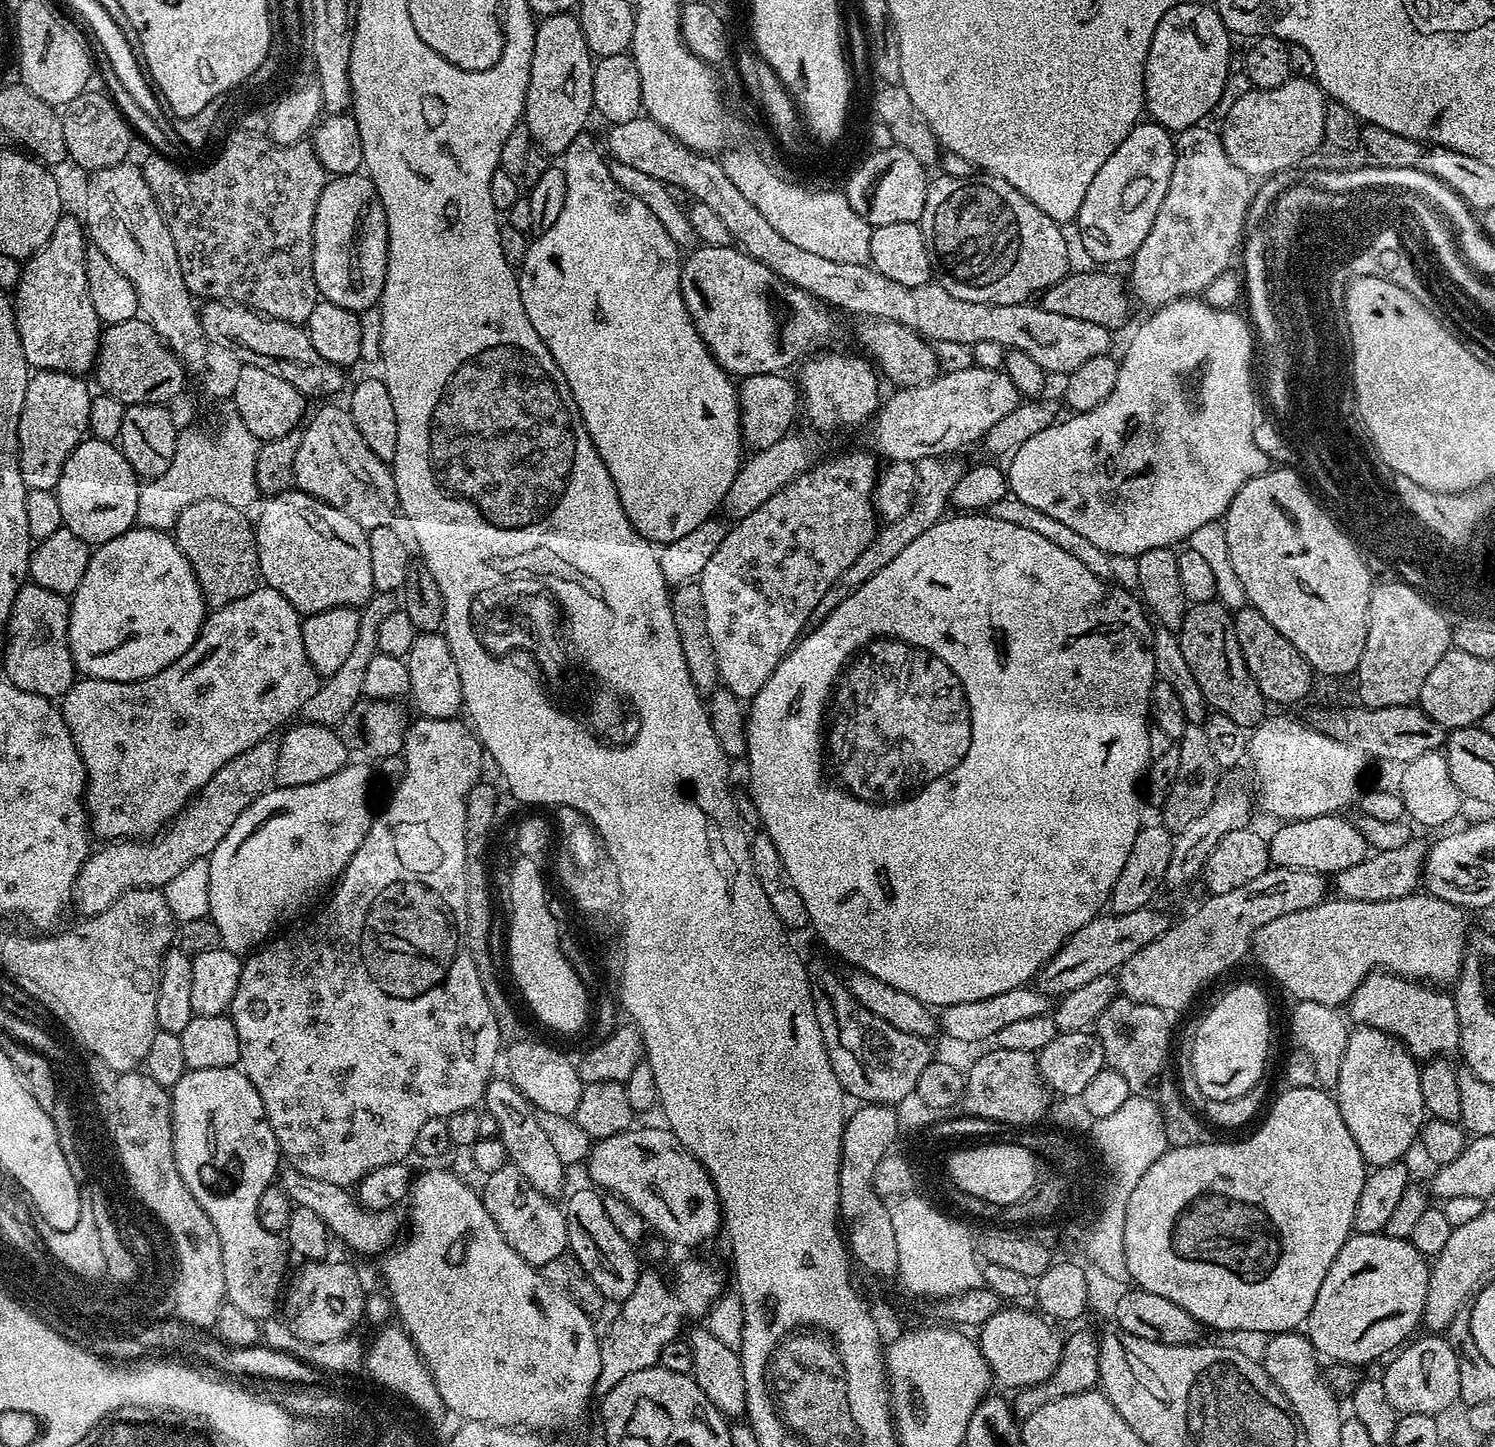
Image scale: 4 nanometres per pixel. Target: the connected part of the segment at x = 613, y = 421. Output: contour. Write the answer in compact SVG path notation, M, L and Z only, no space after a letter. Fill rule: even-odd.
M600 150L595 152L583 151L577 155L573 168L564 171L566 174L566 203L562 206L562 215L559 216L558 222L554 222L554 226L550 226L550 230L539 233L539 235L535 237L536 240L533 239L531 243L529 243L528 249L526 250L526 258L520 263L518 269L520 293L522 294L522 306L526 306L526 318L530 318L530 323L534 325L534 330L538 330L538 338L542 338L542 342L546 342L546 350L550 350L554 362L558 362L558 370L562 370L562 374L565 376L566 382L570 386L570 394L574 394L574 402L582 414L582 422L586 426L586 430L590 434L590 438L594 442L594 446L598 450L602 462L606 462L606 470L610 470L610 478L614 478L614 486L618 490L618 498L622 502L622 510L626 512L626 518L634 526L634 530L638 535L645 536L647 540L652 541L653 545L663 546L674 542L678 538L684 537L686 534L690 534L690 530L698 530L698 526L702 526L702 522L713 519L713 517L717 515L718 509L723 505L726 494L734 482L734 478L740 472L742 463L742 455L740 456L742 437L740 434L738 384L733 377L729 376L728 373L724 371L722 366L718 366L718 362L712 357L710 350L702 342L702 338L698 334L698 330L686 310L686 302L682 298L682 290L680 289L680 265L682 263L681 245L676 244L674 238L670 238L670 234L666 234L666 226L662 226L662 222L658 222L658 218L654 218L654 214L650 214L650 209L646 206L646 202L634 198L634 194L630 194L630 190L622 190L622 186L618 186L618 184L614 182L612 169L609 161L605 158L605 153Z

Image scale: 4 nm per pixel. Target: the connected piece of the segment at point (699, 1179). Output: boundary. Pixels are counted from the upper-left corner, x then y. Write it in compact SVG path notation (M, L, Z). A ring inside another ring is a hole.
M633 1126L626 1132L595 1141L588 1153L586 1167L589 1178L593 1180L589 1181L597 1189L630 1202L630 1206L634 1206L634 1210L642 1214L649 1229L669 1245L700 1244L703 1240L710 1239L715 1232L721 1231L720 1199L712 1182L712 1176L704 1169L702 1162L698 1162L698 1158L694 1158L694 1154L690 1154L690 1150L682 1146L682 1142L678 1142L676 1135L667 1126L660 1128Z

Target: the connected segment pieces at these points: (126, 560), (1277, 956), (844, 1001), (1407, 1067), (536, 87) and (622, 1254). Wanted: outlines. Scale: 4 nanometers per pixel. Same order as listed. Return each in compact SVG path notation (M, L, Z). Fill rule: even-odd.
M134 526L126 534L118 534L118 538L110 538L110 542L99 545L92 552L90 562L86 566L86 574L82 574L82 582L70 597L68 605L68 645L70 646L72 661L76 664L77 673L84 678L109 680L110 682L145 680L162 670L166 670L166 666L178 662L178 658L182 658L182 654L186 654L186 650L190 650L190 646L194 646L205 619L204 595L198 586L196 575L186 558L186 554L182 554L182 550L176 545L175 539L167 532Z
M1420 890L1413 892L1410 896L1403 896L1397 900L1383 900L1382 902L1362 902L1361 900L1326 898L1321 904L1315 904L1301 912L1282 914L1282 918L1274 918L1274 922L1266 922L1266 926L1259 928L1256 935L1252 937L1250 941L1250 952L1251 955L1252 952L1256 955L1257 962L1260 963L1290 995L1296 996L1292 998L1295 998L1297 1001L1322 1002L1322 1006L1339 1009L1351 999L1354 990L1368 977L1368 973L1373 970L1383 970L1392 973L1393 976L1403 976L1417 982L1427 981L1427 983L1432 986L1451 985L1460 976L1460 967L1462 966L1462 958L1464 957L1464 941L1467 940L1470 935L1468 916L1469 913L1465 911L1465 909L1459 908L1457 904L1439 900L1436 896L1429 896Z
M824 964L807 965L808 985L814 998L814 1010L818 1026L822 1030L824 1045L834 1066L834 1074L843 1086L845 1093L856 1102L870 1104L899 1105L899 1100L911 1097L918 1082L930 1066L934 1052L923 1036L906 1034L894 1030L890 1022L870 1014L854 994L850 994L847 983L840 980Z
M1356 1026L1348 1033L1346 1054L1342 1058L1342 1070L1338 1073L1338 1082L1334 1089L1334 1099L1350 1130L1350 1138L1358 1142L1365 1165L1381 1168L1405 1159L1404 1155L1417 1143L1420 1130L1426 1123L1426 1113L1422 1102L1421 1065L1415 1056L1408 1053L1408 1048L1398 1037L1377 1028Z
M563 12L546 16L537 23L522 122L530 130L535 147L549 157L559 157L570 142L589 127L588 115L591 117L594 112L593 67L594 57L586 46L580 20L575 14Z
M595 1187L580 1188L577 1192L569 1191L568 1204L563 1205L566 1226L568 1227L568 1246L576 1261L586 1270L590 1282L598 1286L605 1301L622 1302L634 1294L634 1286L642 1271L640 1260L636 1257L637 1249L610 1222L606 1214L604 1196Z

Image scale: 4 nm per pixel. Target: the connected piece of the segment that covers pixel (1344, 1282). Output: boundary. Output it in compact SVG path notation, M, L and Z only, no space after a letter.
M1353 1234L1348 1237L1338 1258L1334 1258L1330 1266L1322 1282L1322 1290L1318 1290L1318 1298L1314 1298L1314 1306L1306 1321L1308 1340L1321 1357L1329 1356L1340 1364L1368 1364L1371 1360L1380 1359L1383 1361L1413 1335L1411 1332L1416 1327L1421 1327L1430 1264L1427 1259L1424 1261L1423 1254L1414 1245L1412 1240L1399 1240L1383 1234Z

